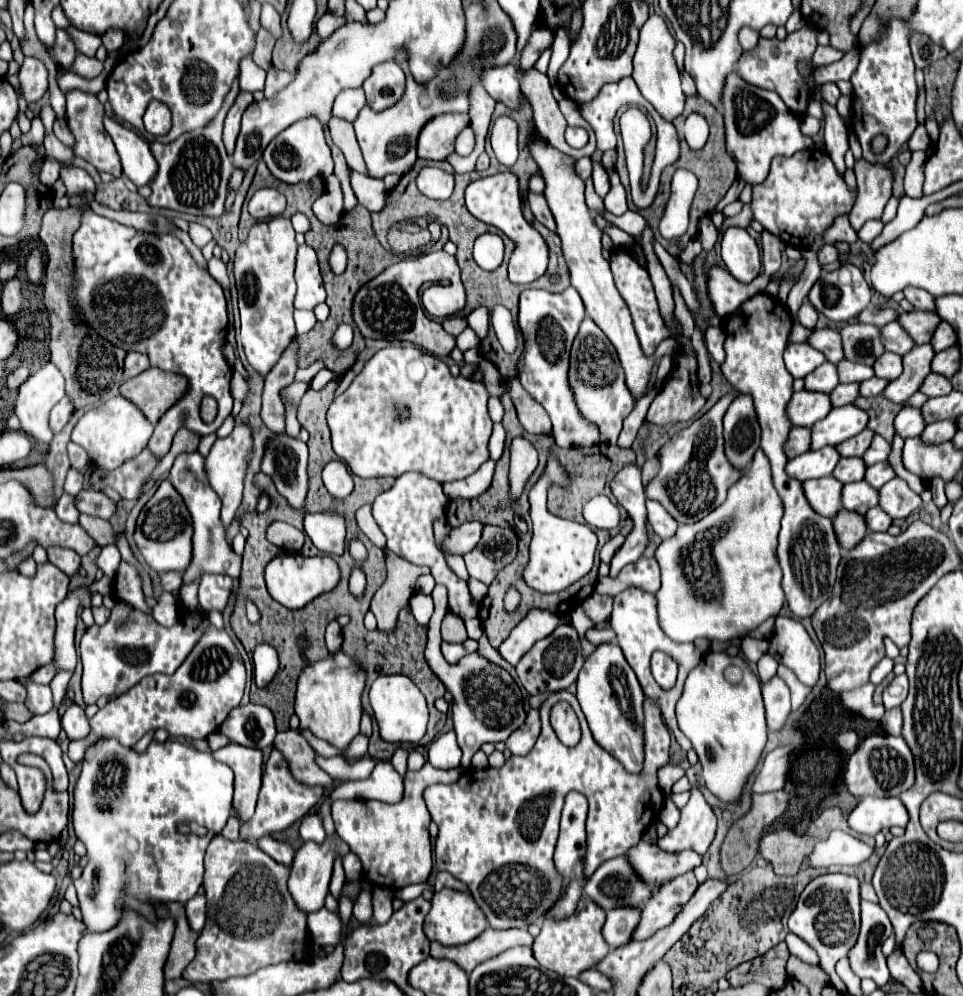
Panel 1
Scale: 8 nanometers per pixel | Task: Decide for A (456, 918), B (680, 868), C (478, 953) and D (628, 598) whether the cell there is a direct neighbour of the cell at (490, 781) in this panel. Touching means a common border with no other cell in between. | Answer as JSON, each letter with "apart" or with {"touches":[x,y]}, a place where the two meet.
{"A":{"touches":[480,909]},"B":{"touches":[632,847]},"C":{"touches":[507,928]},"D":{"touches":[662,717]}}

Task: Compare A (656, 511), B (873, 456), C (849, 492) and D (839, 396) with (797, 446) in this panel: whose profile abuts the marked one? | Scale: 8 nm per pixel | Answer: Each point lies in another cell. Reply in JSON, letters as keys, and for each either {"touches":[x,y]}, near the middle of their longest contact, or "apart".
{"A":"apart","B":"apart","C":"apart","D":"apart"}

